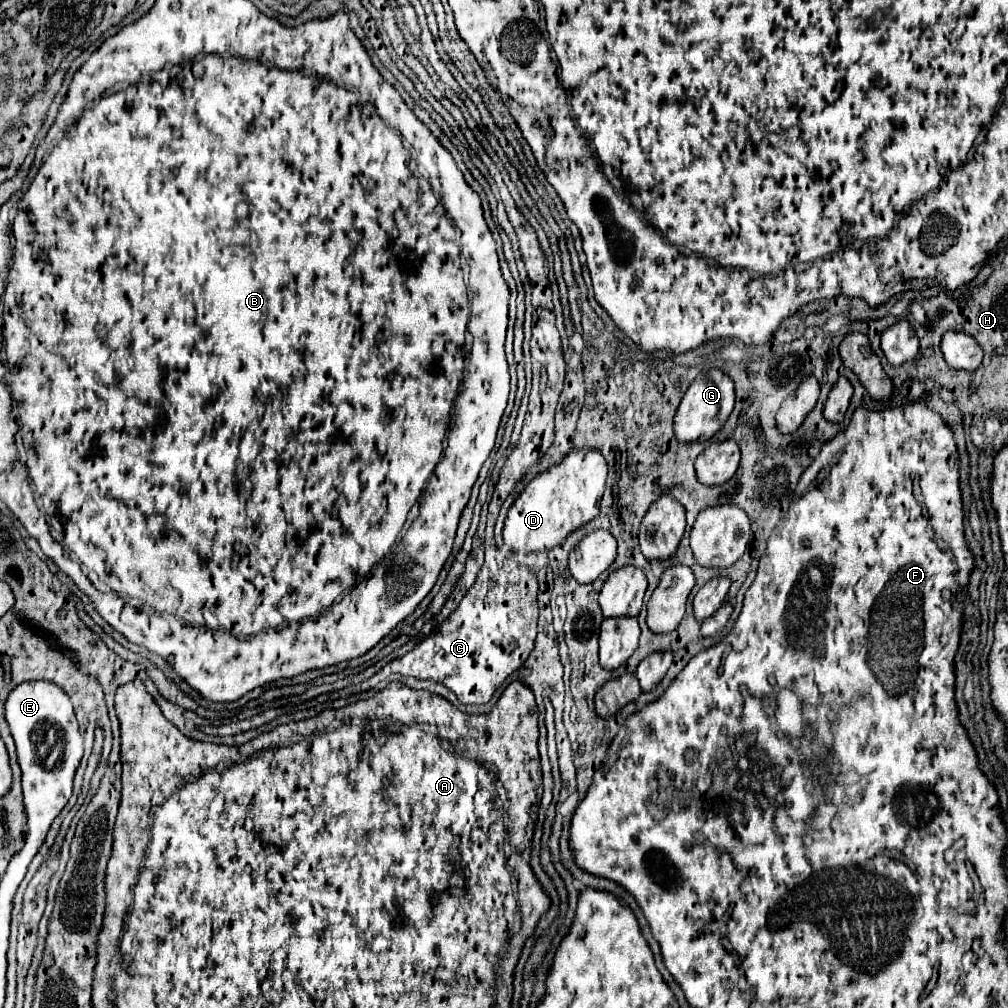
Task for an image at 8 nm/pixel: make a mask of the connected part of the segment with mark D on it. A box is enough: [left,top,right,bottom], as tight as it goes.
[503,449,607,553]

